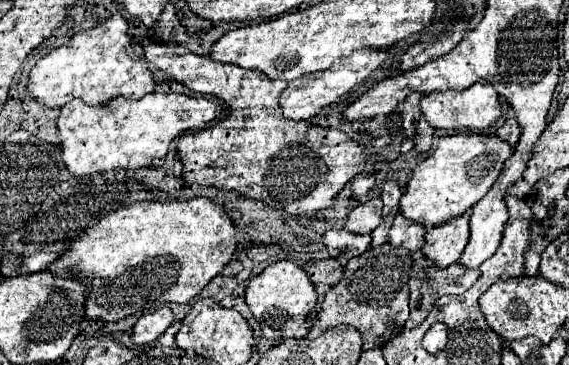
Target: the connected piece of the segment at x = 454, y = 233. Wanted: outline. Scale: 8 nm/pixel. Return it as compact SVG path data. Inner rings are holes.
M463 214L443 226L435 226L425 234L421 248L423 256L433 260L437 268L447 268L459 260L465 244L469 242L469 216Z

